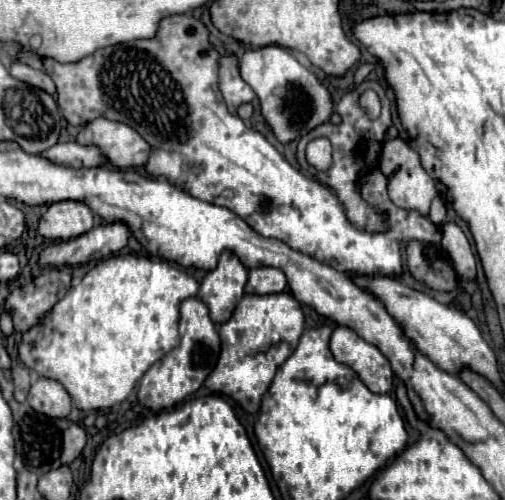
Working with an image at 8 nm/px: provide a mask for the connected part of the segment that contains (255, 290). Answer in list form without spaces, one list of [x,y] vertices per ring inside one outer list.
[[[261,266],[261,268],[253,268],[249,270],[249,282],[245,286],[247,294],[281,294],[287,288],[287,280],[285,274],[277,268],[269,268],[269,266]]]

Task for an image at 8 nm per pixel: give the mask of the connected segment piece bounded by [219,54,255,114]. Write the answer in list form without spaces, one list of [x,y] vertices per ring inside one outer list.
[[[225,54],[219,58],[219,90],[231,114],[245,102],[255,98],[255,92],[239,76],[239,60],[235,54]]]

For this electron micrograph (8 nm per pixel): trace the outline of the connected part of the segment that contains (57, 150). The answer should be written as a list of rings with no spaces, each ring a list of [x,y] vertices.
[[[57,142],[41,156],[49,156],[49,160],[57,160],[59,164],[73,164],[73,168],[91,168],[109,162],[99,146],[83,146],[77,142]]]

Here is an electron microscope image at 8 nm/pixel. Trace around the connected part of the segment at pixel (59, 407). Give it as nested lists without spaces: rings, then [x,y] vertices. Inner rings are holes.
[[[39,378],[31,386],[27,402],[35,412],[49,418],[67,418],[71,412],[71,396],[59,382],[49,378]]]

